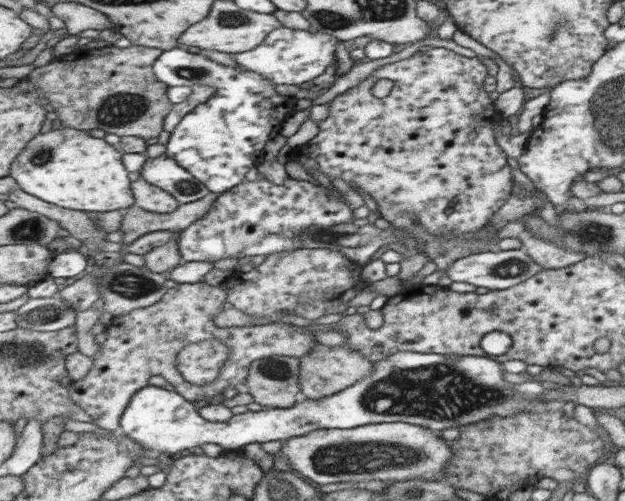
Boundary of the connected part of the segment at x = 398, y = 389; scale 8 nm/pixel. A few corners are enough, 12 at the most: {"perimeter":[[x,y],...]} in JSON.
{"perimeter":[[398,352],[321,399],[214,423],[147,385],[118,433],[162,459],[323,429],[438,433],[554,410],[490,356]]}

